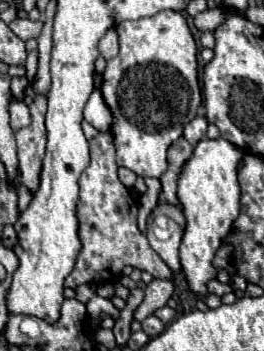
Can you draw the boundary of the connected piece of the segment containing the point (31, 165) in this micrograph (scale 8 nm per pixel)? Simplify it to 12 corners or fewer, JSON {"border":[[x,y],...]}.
{"border":[[37,96],[31,124],[17,132],[21,184],[39,190],[47,98]]}

